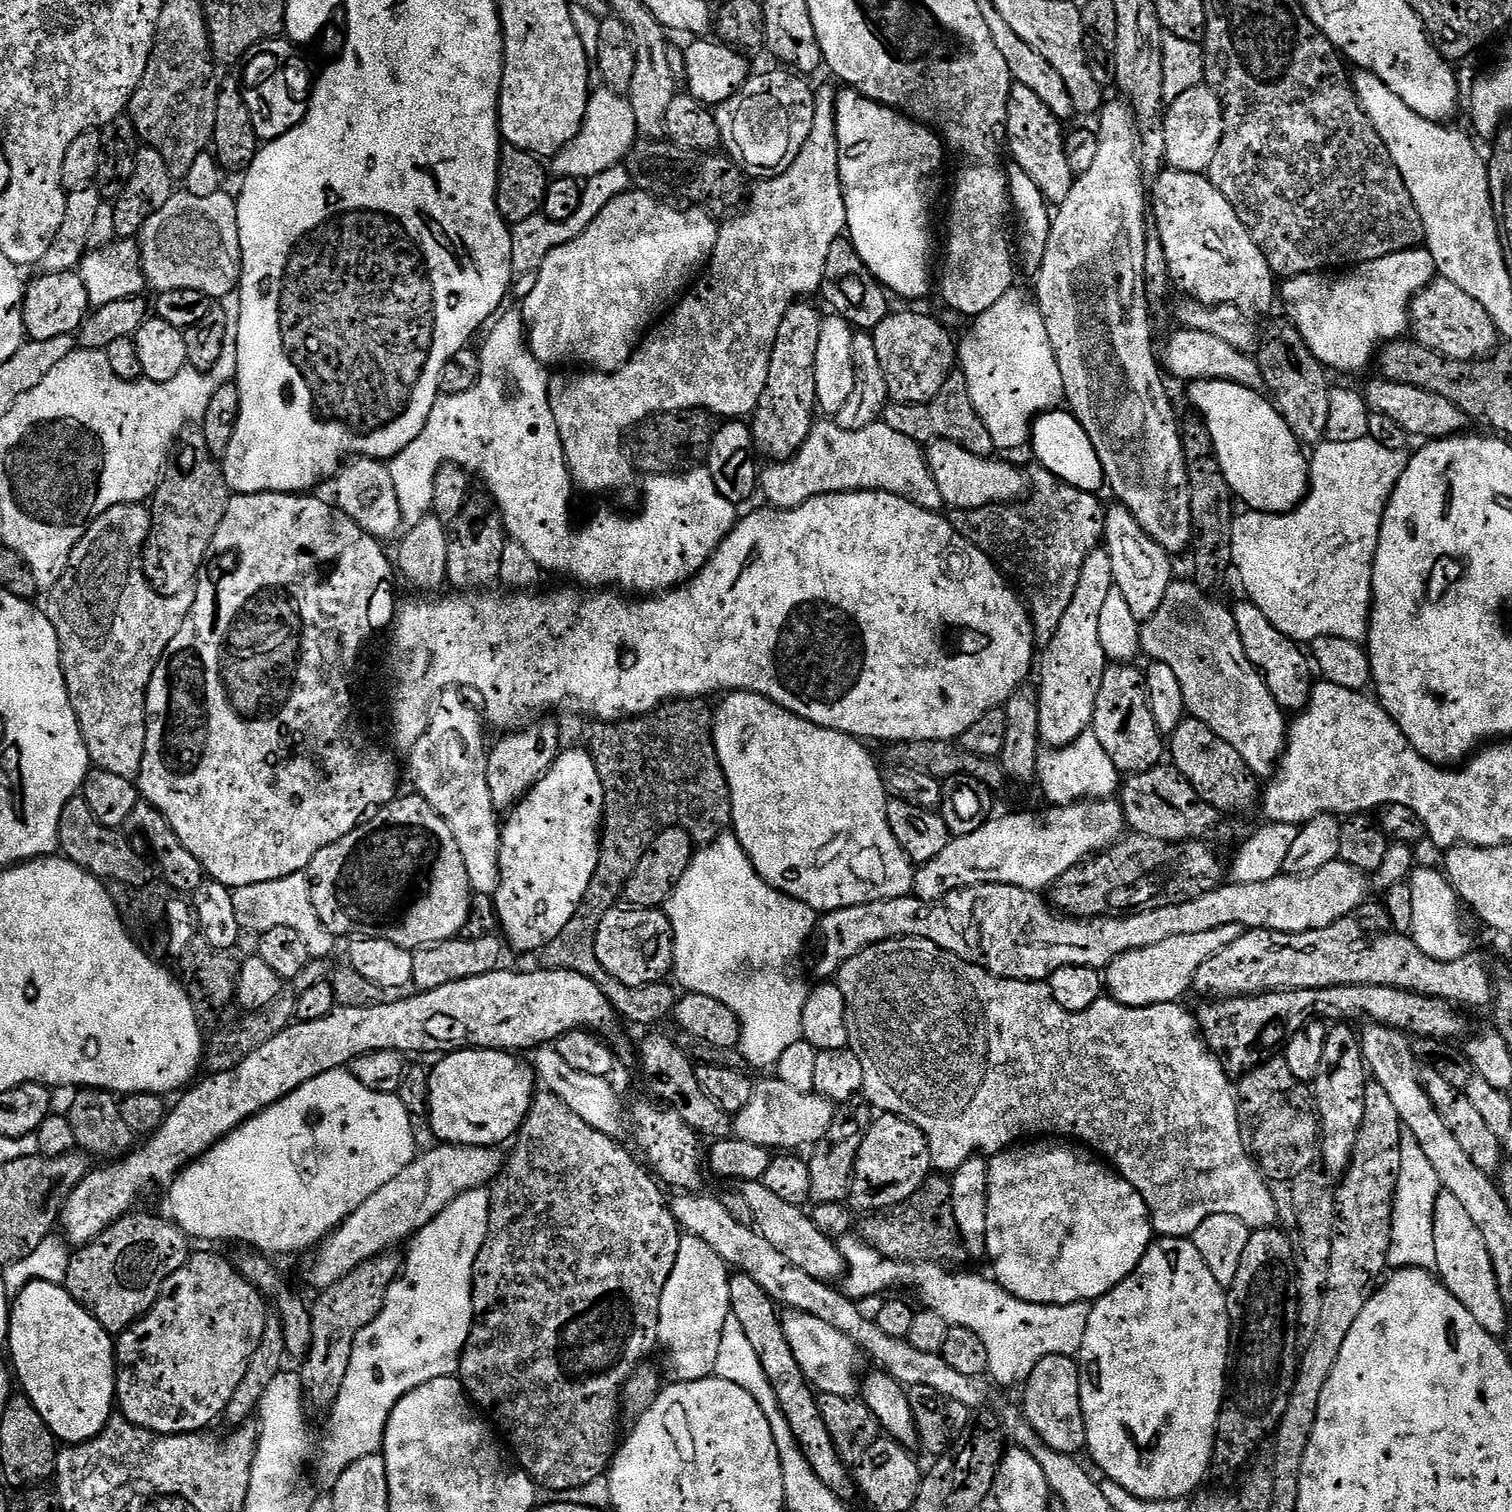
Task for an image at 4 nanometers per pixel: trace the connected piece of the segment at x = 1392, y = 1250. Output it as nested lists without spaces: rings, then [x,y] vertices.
[[[1404,1130],[1400,1133],[1400,1147],[1398,1149],[1398,1177],[1400,1181],[1396,1184],[1396,1197],[1392,1200],[1392,1236],[1390,1232],[1390,1239],[1386,1244],[1386,1260],[1390,1265],[1393,1264],[1393,1269],[1399,1270],[1402,1268],[1422,1268],[1425,1270],[1432,1270],[1436,1267],[1436,1255],[1434,1254],[1434,1222],[1432,1221],[1432,1211],[1436,1205],[1436,1196],[1442,1190],[1442,1185],[1438,1174],[1434,1170],[1434,1166],[1430,1166],[1430,1158],[1426,1158],[1426,1154],[1422,1154],[1422,1146],[1418,1146],[1418,1138],[1414,1138],[1414,1134],[1410,1131]]]

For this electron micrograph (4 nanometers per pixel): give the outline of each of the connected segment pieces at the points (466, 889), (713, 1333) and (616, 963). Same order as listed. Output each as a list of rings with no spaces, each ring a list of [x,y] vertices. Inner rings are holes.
[[[401,795],[377,808],[346,838],[330,842],[309,862],[306,869],[310,898],[318,918],[333,937],[382,936],[398,946],[415,950],[430,942],[449,940],[465,931],[468,907],[474,893],[466,874],[466,862],[450,826],[432,809],[423,795]]]
[[[691,1234],[680,1237],[678,1258],[674,1262],[674,1270],[666,1282],[666,1290],[662,1290],[660,1303],[660,1321],[658,1334],[660,1335],[659,1347],[664,1348],[668,1355],[668,1380],[681,1384],[706,1380],[713,1375],[718,1362],[718,1346],[722,1346],[722,1330],[726,1326],[726,1318],[732,1310],[732,1295],[730,1294],[729,1265],[718,1255],[702,1238]]]
[[[614,907],[598,926],[596,953],[605,970],[626,986],[643,990],[661,983],[674,968],[676,935],[672,932],[672,919],[660,908]]]

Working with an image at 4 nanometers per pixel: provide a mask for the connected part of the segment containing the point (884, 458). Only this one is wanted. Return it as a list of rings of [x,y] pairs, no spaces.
[[[877,422],[875,424],[871,424],[870,426],[866,426],[862,430],[854,430],[853,432],[841,432],[837,431],[836,435],[836,444],[837,448],[833,450],[832,457],[829,458],[828,464],[816,464],[812,465],[815,462],[816,456],[816,447],[820,444],[820,436],[819,431],[814,430],[808,437],[806,438],[806,442],[800,448],[800,451],[796,453],[794,460],[795,463],[800,463],[797,466],[796,472],[800,476],[812,476],[812,480],[816,484],[820,484],[819,491],[821,493],[827,494],[829,492],[889,492],[890,494],[894,494],[895,496],[901,496],[902,498],[906,498],[911,504],[917,504],[919,508],[925,508],[926,510],[930,510],[931,512],[940,512],[941,509],[945,507],[944,499],[942,498],[942,494],[938,494],[938,486],[934,482],[934,478],[930,474],[930,470],[928,469],[928,462],[925,456],[925,453],[916,446],[915,442],[917,441],[913,439],[912,436],[907,436],[906,434],[902,434],[898,430],[894,430],[890,425],[885,424],[883,422]]]

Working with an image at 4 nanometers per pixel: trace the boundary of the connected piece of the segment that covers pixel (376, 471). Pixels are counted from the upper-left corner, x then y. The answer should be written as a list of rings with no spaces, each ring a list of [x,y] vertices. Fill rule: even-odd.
[[[356,458],[345,463],[335,477],[335,507],[341,508],[363,532],[369,532],[381,542],[387,542],[402,528],[398,490],[394,490],[394,478],[390,478],[388,464],[379,460]]]

